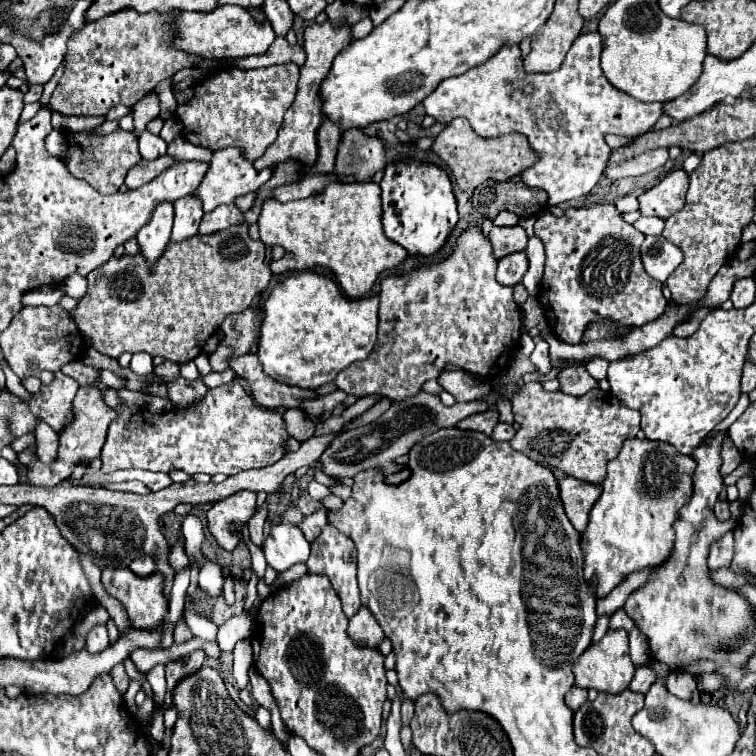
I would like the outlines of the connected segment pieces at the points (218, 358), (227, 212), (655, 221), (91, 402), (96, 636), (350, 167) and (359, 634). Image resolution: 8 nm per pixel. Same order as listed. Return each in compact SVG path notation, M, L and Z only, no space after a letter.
M248 307L244 313L232 313L228 315L220 329L224 331L224 341L218 345L218 349L210 357L212 371L224 371L228 369L228 355L244 355L250 351L250 347L256 343L258 327L262 325L262 309Z
M234 203L230 205L220 205L216 207L212 213L206 213L202 217L202 223L200 223L200 233L202 235L212 235L214 231L222 231L224 227L230 227L230 225L236 225L244 221L244 213L240 213L236 209Z
M640 217L634 223L634 229L638 229L644 235L662 235L664 229L664 221L658 217Z
M80 387L78 395L72 403L72 411L74 411L74 421L60 433L60 447L58 447L58 457L70 465L78 465L78 463L90 463L96 457L100 457L100 449L106 441L106 431L110 421L114 419L114 411L100 399L102 389L100 387Z
M96 625L90 629L88 639L86 639L86 649L90 653L100 653L108 647L108 631L106 625Z
M350 129L342 133L334 171L338 175L356 175L358 181L364 181L386 167L384 155L386 147L378 137L366 137L360 129Z
M360 607L360 611L350 619L348 633L354 643L360 643L360 645L366 645L372 649L376 649L380 645L380 641L384 639L384 631L380 629L378 621L366 607Z

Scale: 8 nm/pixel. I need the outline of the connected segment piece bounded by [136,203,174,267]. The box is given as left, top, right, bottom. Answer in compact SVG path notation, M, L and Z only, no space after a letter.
M160 203L154 209L150 221L138 231L136 241L140 247L140 255L144 257L148 267L152 267L154 261L158 261L158 257L162 257L170 239L172 221L174 221L174 207L170 203Z

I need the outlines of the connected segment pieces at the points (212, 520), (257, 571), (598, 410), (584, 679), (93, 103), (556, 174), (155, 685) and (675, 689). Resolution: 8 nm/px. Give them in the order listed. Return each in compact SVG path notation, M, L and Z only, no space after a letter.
M240 491L234 493L218 503L206 513L208 519L208 531L214 535L216 543L226 549L234 551L242 527L248 523L248 519L256 511L256 493L254 491Z
M250 543L248 547L250 547L250 553L252 553L252 571L254 571L254 575L256 575L258 581L260 581L262 575L264 575L264 571L266 571L266 561L264 561L262 549L256 547L254 543Z
M524 383L510 401L518 423L518 431L510 445L540 465L560 469L592 485L604 481L606 463L620 453L626 439L636 437L640 431L640 413L622 405L618 397L602 389L592 389L582 397L574 397L562 391L544 391L540 383Z
M624 629L608 631L602 641L590 645L574 663L576 687L596 689L598 693L612 693L612 695L624 691L630 685L634 671L636 671L636 667L632 665L630 653L628 653L628 633Z
M122 9L98 21L82 25L68 41L64 57L64 75L58 81L50 107L60 115L106 115L116 103L136 105L154 87L184 67L196 67L200 57L178 51L170 45L166 17L172 13L136 13Z
M596 31L582 33L574 41L564 65L558 71L526 73L522 67L520 47L504 45L494 57L490 57L490 61L484 61L482 65L470 69L470 73L442 81L438 89L422 101L422 105L426 115L434 117L436 123L450 123L454 117L464 117L470 121L470 127L482 137L496 137L508 133L526 135L530 147L536 149L538 159L534 165L520 173L520 179L528 187L544 189L548 193L550 205L560 205L564 201L588 195L598 183L598 179L602 177L602 169L610 159L610 147L604 141L608 133L638 137L646 133L662 115L662 103L636 101L634 97L618 91L608 83L600 69L600 51L602 37Z
M156 665L152 671L146 675L152 693L154 693L154 705L164 705L164 695L166 695L166 677L164 677L164 665Z
M672 669L670 675L666 677L666 687L670 693L674 693L676 697L680 699L690 699L690 695L694 693L696 689L696 677L686 673L686 671L680 671L680 669Z

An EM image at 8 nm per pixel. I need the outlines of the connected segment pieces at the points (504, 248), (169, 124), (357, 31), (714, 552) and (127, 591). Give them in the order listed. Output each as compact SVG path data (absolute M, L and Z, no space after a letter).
M516 225L516 227L492 227L492 231L488 233L488 239L492 245L494 257L502 259L510 253L524 251L528 235L520 225Z
M166 119L166 121L164 121L164 127L162 127L162 131L160 131L160 137L162 137L166 143L170 143L180 131L182 131L182 127L178 125L176 119Z
M364 17L362 21L358 21L356 25L352 25L352 39L362 39L366 37L370 31L372 31L372 19L370 17Z
M730 531L722 539L718 539L714 545L710 545L708 553L708 569L720 569L720 567L730 567L732 555L734 555L734 533Z
M104 569L102 571L102 585L110 597L120 601L130 617L130 623L134 629L144 629L144 631L156 631L160 623L166 619L168 611L168 599L164 595L164 577L160 573L154 573L150 577L138 577L130 569Z

